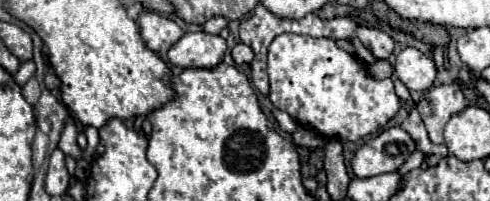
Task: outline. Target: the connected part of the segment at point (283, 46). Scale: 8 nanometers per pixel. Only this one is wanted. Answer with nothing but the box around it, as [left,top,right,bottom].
[267,33,401,141]

